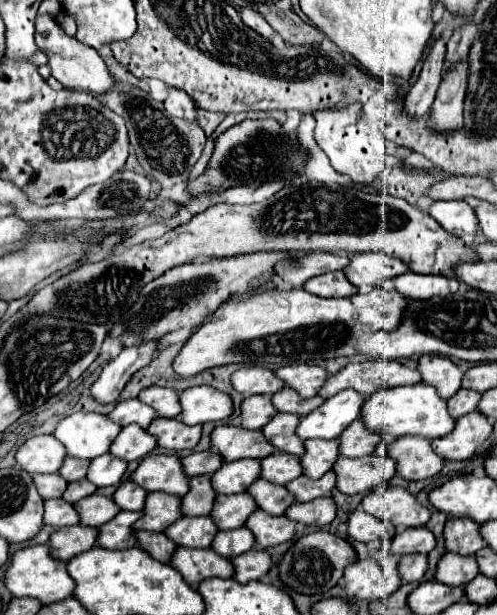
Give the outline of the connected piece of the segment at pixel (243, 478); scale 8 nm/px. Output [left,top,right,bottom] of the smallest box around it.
[211,459,261,493]

